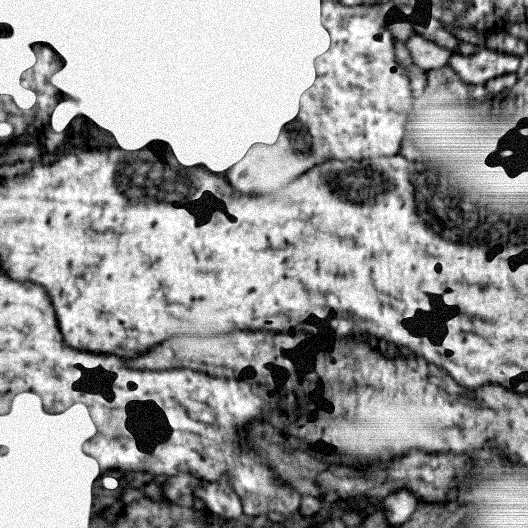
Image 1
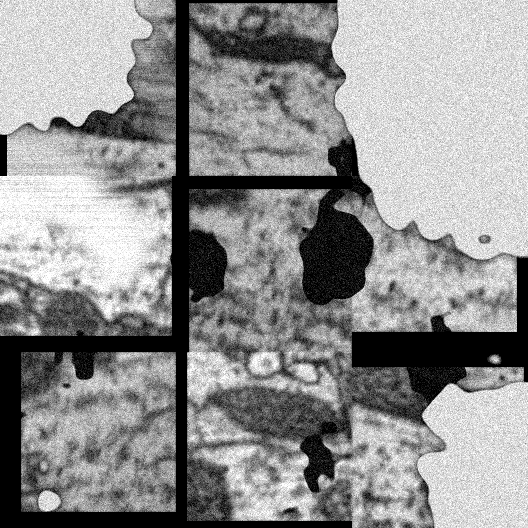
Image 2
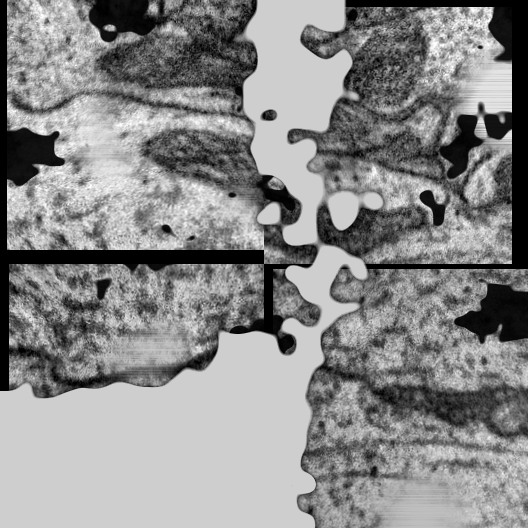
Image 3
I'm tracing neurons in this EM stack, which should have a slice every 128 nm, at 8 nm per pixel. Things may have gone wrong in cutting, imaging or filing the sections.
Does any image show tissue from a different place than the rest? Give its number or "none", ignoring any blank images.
none

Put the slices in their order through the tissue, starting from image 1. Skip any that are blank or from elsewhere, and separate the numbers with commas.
1, 2, 3

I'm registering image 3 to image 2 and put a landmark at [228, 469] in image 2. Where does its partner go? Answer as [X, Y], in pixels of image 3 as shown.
[53, 122]

